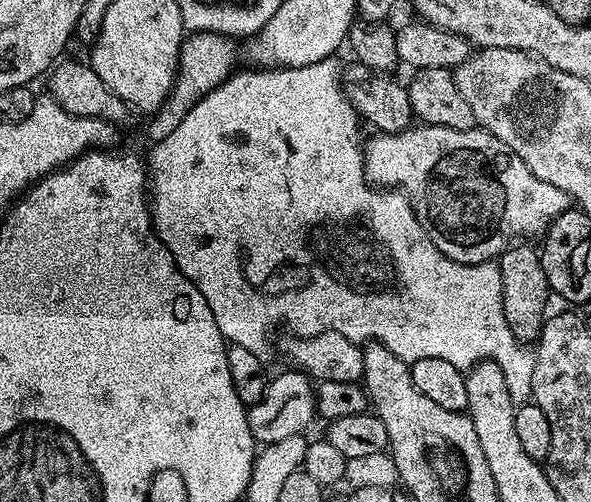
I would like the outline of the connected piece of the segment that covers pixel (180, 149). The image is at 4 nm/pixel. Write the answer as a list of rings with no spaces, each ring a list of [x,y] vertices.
[[[330,57],[307,67],[238,69],[213,91],[202,96],[175,132],[152,143],[153,151],[149,158],[147,154],[147,182],[151,187],[153,230],[158,240],[169,249],[183,276],[187,276],[187,280],[203,292],[203,300],[207,300],[207,308],[211,308],[211,316],[215,316],[215,324],[219,324],[219,332],[226,343],[260,355],[269,333],[276,326],[286,326],[289,329],[286,331],[302,338],[309,338],[322,330],[334,330],[358,344],[381,342],[388,350],[395,352],[395,356],[410,364],[438,358],[447,360],[447,364],[455,364],[455,368],[462,372],[468,372],[479,362],[494,362],[503,372],[514,403],[528,403],[534,351],[514,336],[503,316],[503,283],[497,262],[477,262],[474,266],[466,262],[453,262],[446,254],[439,252],[435,244],[431,244],[404,194],[393,188],[378,188],[365,177],[361,138],[363,123],[347,100],[343,78],[335,62]]]

